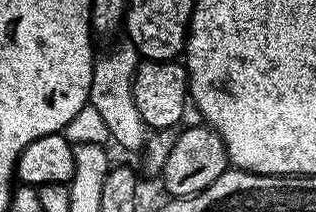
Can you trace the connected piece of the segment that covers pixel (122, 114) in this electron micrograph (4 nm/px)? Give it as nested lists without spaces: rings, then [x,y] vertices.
[[[122,38],[115,48],[108,49],[103,56],[101,53],[94,61],[88,104],[103,115],[111,137],[122,136],[124,143],[141,149],[145,145],[148,129],[144,118],[140,118],[140,110],[136,110],[136,98],[132,94],[134,75],[139,63],[138,51],[129,38]]]

